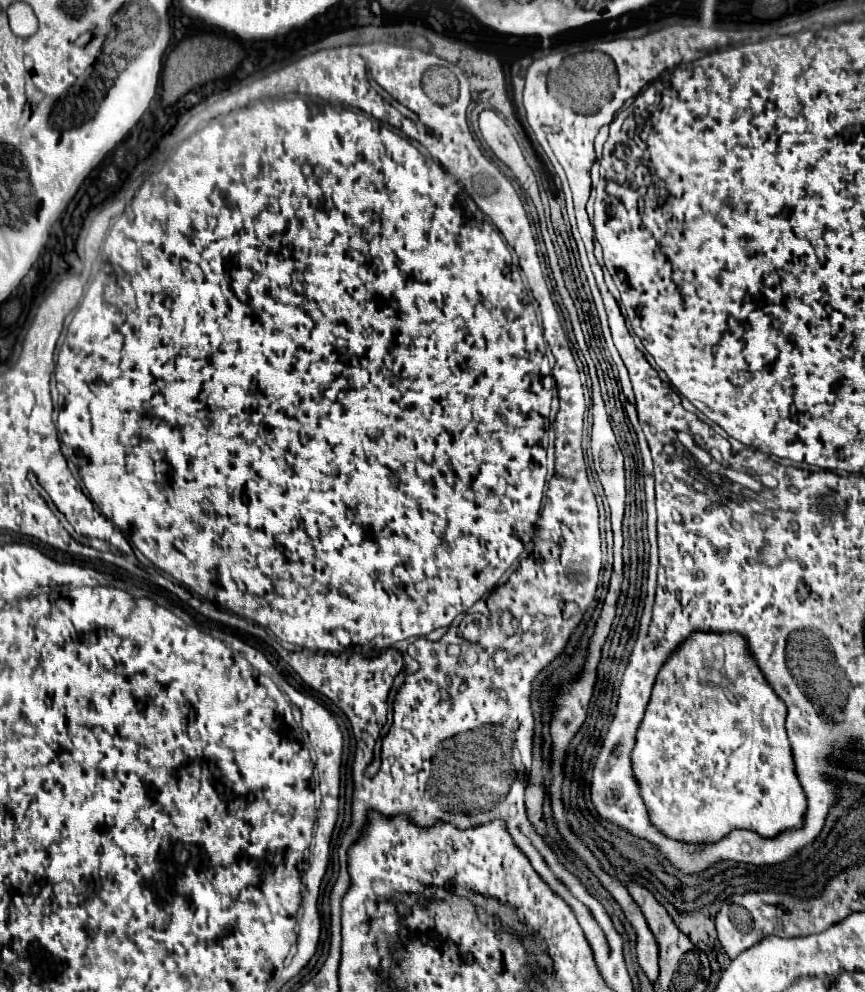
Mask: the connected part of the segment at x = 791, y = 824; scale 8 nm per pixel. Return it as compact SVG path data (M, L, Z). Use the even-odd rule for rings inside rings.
M694 632L694 636L688 636L672 654L666 664L658 670L658 680L654 682L652 694L650 694L650 704L646 706L646 716L642 718L642 724L638 726L638 736L634 744L634 752L630 752L634 776L638 780L640 796L646 804L650 822L658 832L668 836L670 840L678 840L684 844L714 844L722 840L730 830L750 830L760 834L762 838L774 838L782 832L788 830L798 830L804 826L804 816L806 816L806 794L802 790L802 784L796 776L796 766L794 766L794 756L792 756L792 746L786 736L786 704L778 698L774 690L770 690L770 684L762 670L758 668L756 660L750 654L750 646L744 640L742 634L738 632Z

